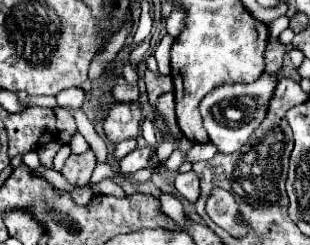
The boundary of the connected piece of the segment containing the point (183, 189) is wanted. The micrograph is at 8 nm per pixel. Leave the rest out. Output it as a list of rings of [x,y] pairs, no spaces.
[[[192,171],[180,173],[180,175],[176,177],[176,189],[178,189],[178,193],[180,193],[182,197],[186,197],[190,203],[198,201],[198,197],[200,197],[200,181],[198,181],[198,177],[196,177]]]

